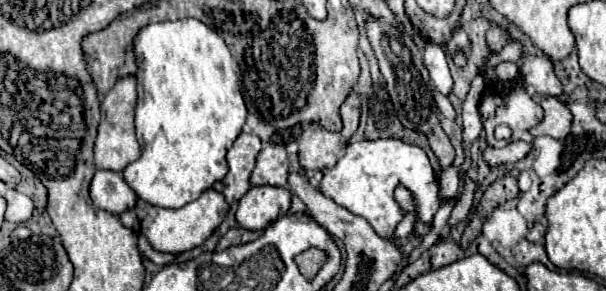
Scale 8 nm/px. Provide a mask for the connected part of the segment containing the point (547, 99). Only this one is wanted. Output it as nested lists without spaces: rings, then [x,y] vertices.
[[[536,94],[534,100],[544,108],[544,120],[530,130],[532,136],[552,136],[556,140],[564,140],[572,128],[572,112],[554,96]]]

